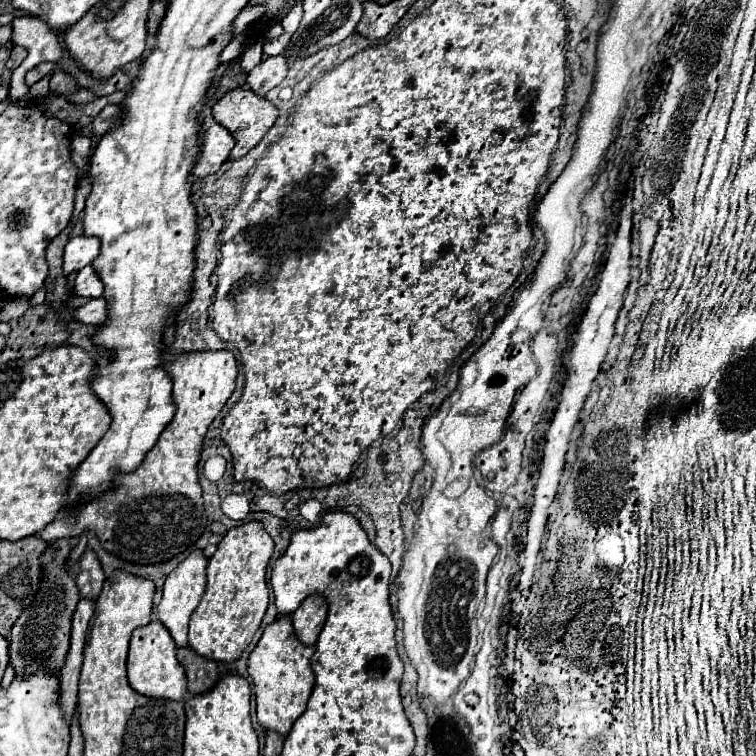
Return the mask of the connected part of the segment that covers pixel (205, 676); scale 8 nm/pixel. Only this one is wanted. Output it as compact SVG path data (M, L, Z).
M186 647L186 649L178 649L178 661L184 665L186 669L186 677L188 677L188 691L190 695L200 695L210 691L220 675L218 675L218 665L216 661L204 659L200 657L194 649Z

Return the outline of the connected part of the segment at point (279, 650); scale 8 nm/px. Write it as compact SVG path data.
M290 615L278 617L264 629L258 645L248 657L248 675L254 683L258 719L266 731L288 735L294 721L306 711L306 703L314 687L314 671L310 667L312 655L314 645L304 645L296 637Z

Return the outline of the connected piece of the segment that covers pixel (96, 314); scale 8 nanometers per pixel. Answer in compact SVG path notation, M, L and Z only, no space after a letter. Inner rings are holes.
M90 299L86 301L82 307L74 309L74 319L78 323L84 323L84 325L100 325L102 319L106 317L106 303L104 299Z

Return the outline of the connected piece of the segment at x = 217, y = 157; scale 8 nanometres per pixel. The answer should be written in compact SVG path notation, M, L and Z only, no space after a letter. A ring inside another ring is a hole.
M218 123L210 125L202 135L202 155L194 167L196 177L206 177L216 173L222 163L230 157L234 147L234 137Z

